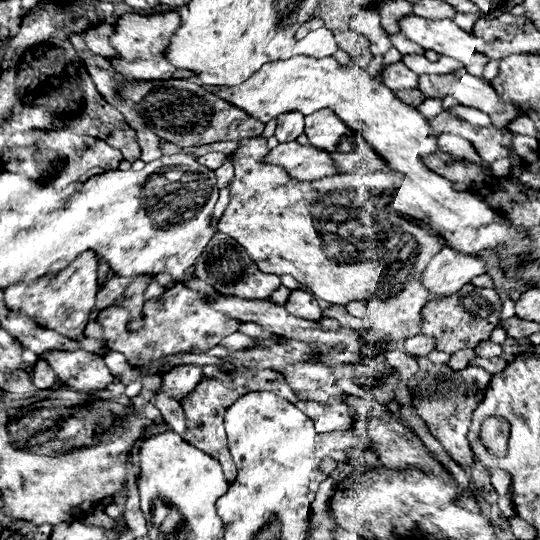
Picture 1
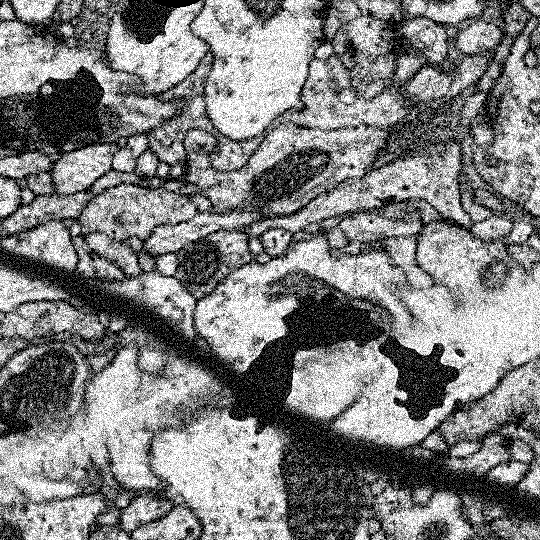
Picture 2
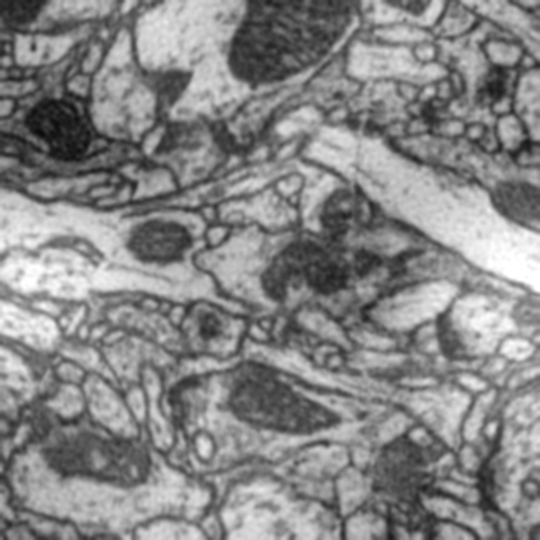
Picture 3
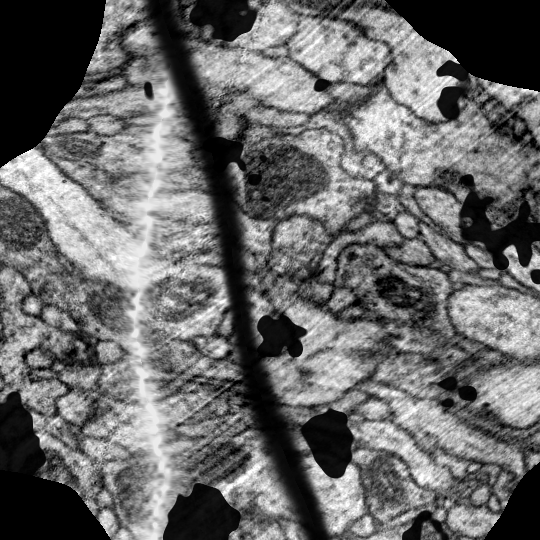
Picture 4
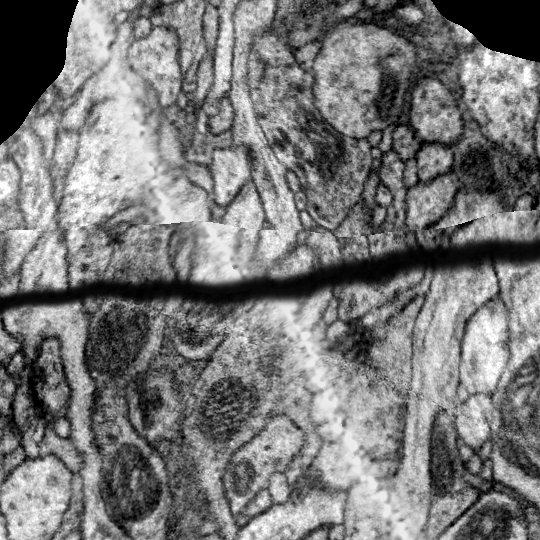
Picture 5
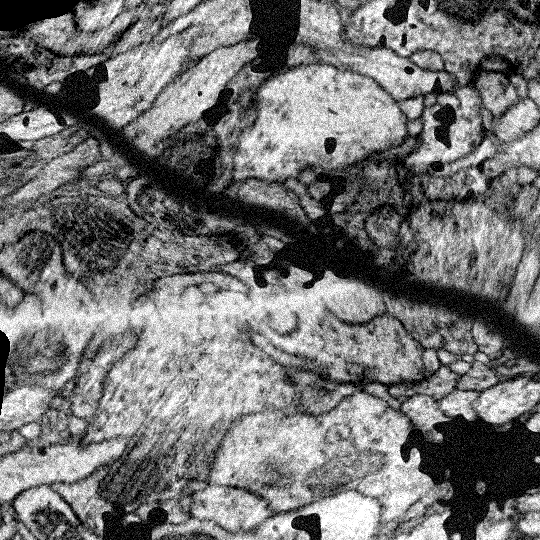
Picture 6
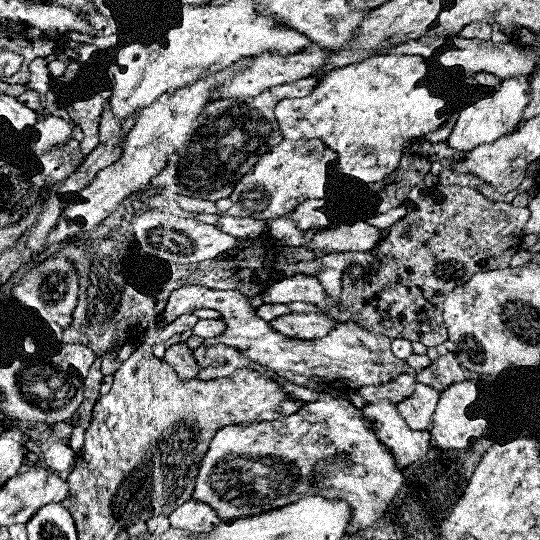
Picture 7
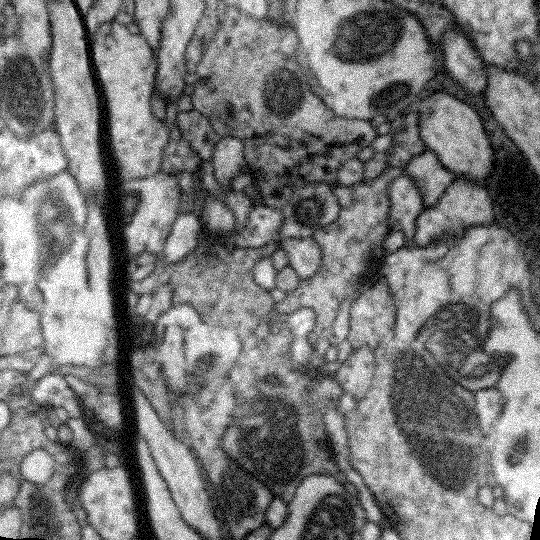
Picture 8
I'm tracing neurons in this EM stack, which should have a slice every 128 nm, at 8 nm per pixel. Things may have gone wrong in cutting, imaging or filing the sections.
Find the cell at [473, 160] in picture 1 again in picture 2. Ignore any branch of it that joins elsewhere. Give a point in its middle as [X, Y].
[467, 447]

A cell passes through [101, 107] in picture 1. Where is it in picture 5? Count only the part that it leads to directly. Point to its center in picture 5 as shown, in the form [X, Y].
[186, 19]

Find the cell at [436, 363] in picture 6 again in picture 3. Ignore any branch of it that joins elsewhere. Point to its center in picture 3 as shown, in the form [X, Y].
[136, 402]

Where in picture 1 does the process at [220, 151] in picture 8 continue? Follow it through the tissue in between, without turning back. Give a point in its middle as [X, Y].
[374, 240]

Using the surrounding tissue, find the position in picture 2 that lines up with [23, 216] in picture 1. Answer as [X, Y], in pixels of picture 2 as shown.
[3, 279]

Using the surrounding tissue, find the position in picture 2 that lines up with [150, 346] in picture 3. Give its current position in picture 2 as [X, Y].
[143, 225]

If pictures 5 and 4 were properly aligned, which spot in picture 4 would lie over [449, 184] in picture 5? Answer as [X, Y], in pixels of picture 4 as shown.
[460, 195]

